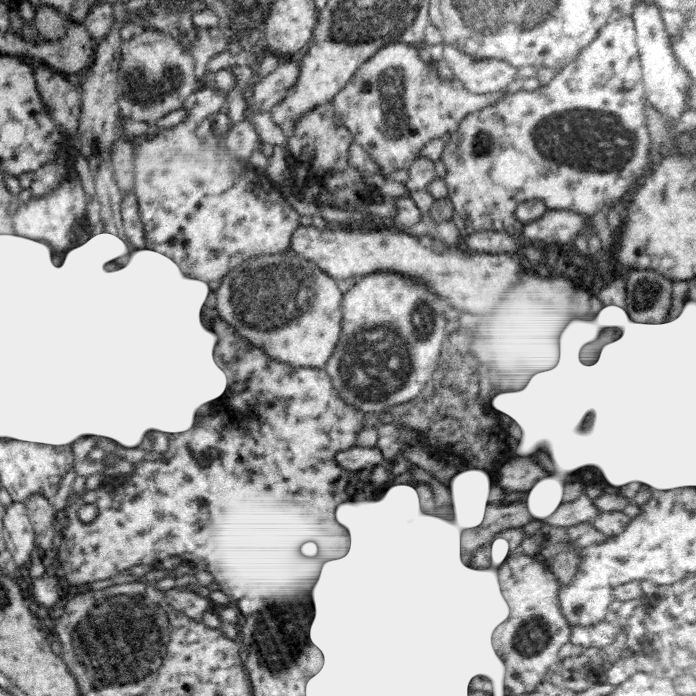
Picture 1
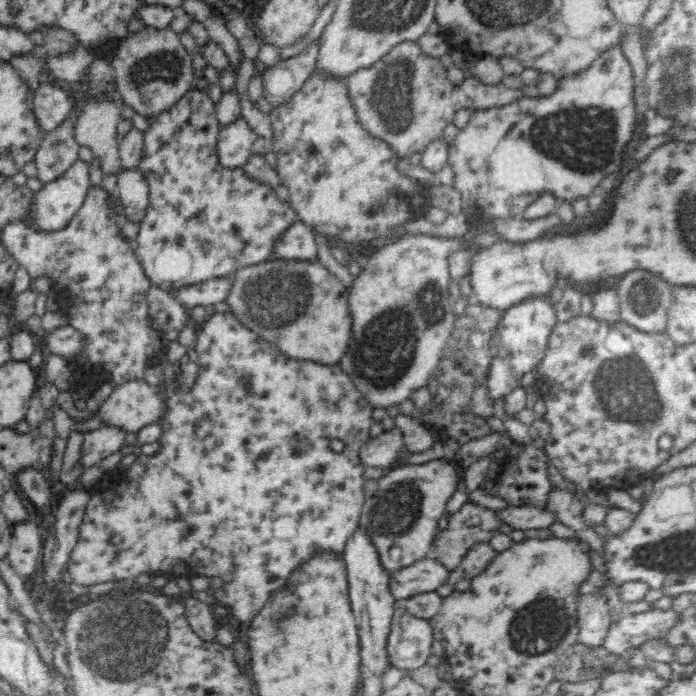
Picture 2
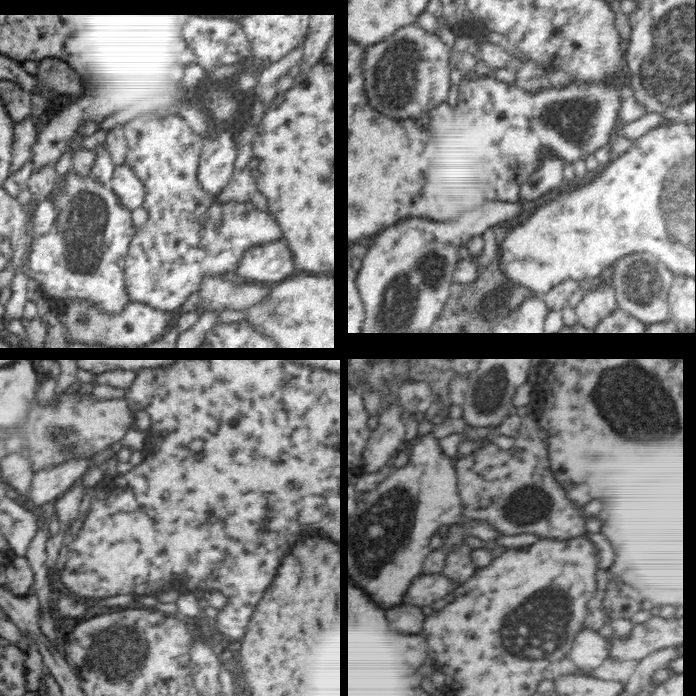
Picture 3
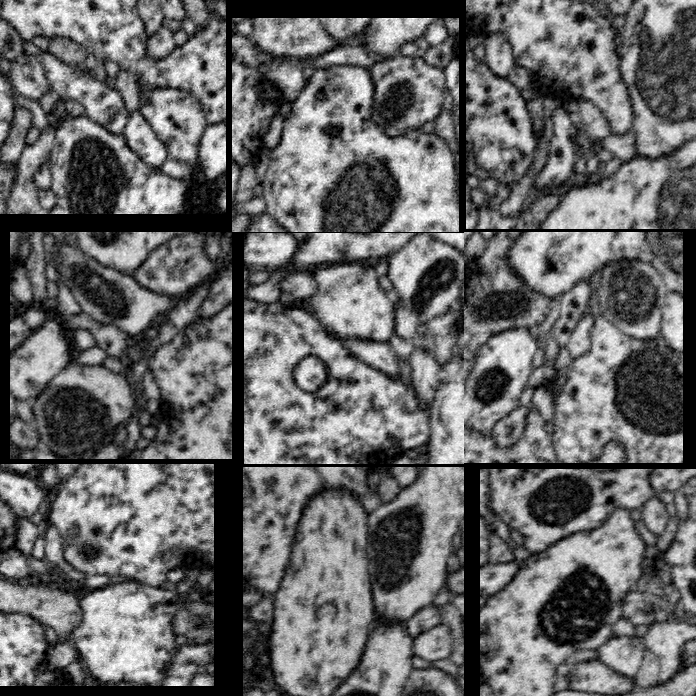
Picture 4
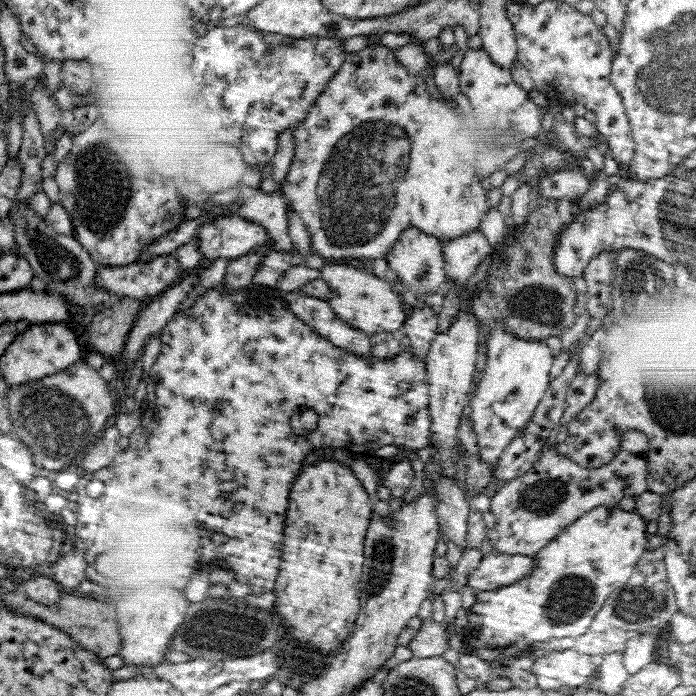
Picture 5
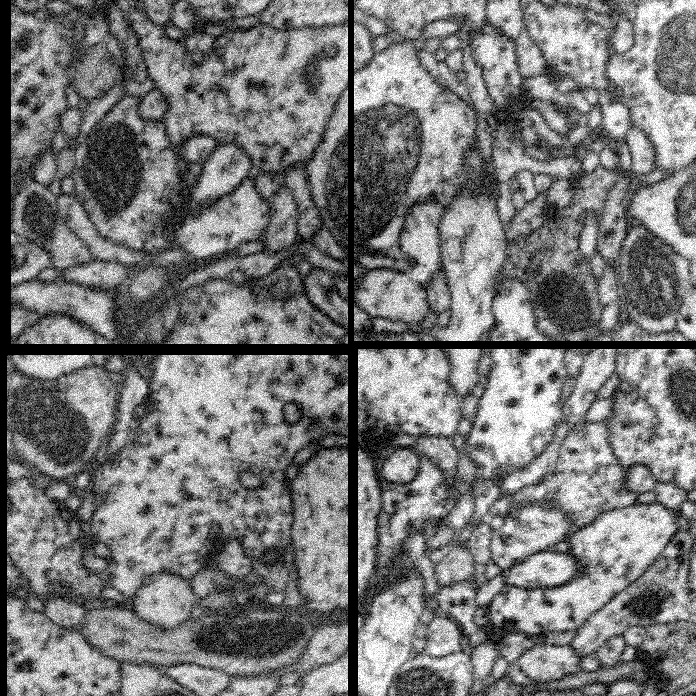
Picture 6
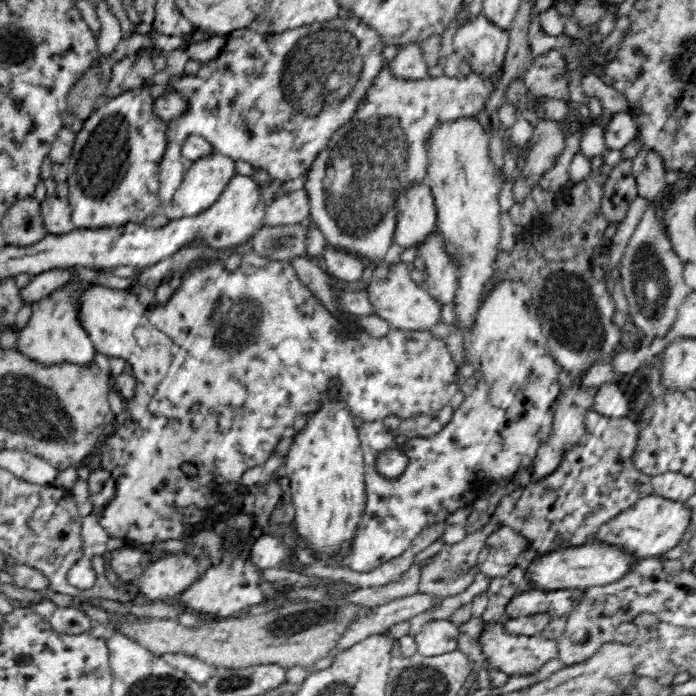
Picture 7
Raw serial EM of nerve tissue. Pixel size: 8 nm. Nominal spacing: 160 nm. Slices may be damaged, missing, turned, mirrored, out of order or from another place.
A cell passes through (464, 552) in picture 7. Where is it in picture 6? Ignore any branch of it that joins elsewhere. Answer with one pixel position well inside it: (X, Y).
(459, 565)

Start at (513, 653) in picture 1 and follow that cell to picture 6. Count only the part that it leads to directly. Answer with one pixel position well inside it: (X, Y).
(619, 546)

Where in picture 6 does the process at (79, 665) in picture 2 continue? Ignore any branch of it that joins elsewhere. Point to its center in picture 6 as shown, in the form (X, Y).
(165, 601)

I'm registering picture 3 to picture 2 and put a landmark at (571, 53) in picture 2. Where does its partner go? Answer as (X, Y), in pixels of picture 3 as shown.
(570, 38)

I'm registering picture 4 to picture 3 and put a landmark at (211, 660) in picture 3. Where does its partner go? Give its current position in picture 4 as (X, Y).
(202, 637)

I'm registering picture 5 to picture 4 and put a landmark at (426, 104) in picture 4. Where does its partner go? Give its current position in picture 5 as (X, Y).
(431, 87)

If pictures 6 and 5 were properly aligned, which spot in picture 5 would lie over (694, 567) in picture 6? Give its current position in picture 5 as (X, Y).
(684, 567)

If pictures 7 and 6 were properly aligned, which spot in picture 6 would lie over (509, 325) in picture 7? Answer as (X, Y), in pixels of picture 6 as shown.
(515, 317)

